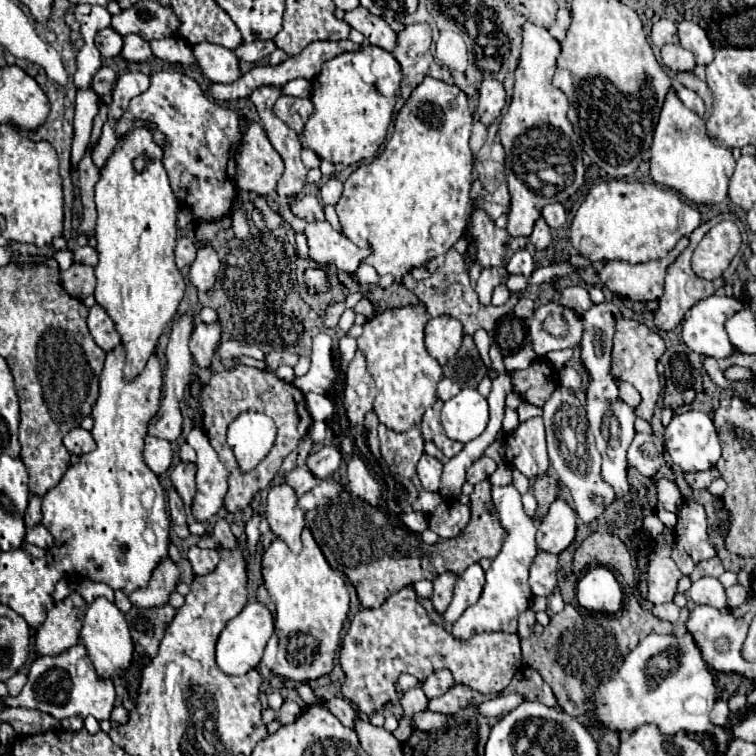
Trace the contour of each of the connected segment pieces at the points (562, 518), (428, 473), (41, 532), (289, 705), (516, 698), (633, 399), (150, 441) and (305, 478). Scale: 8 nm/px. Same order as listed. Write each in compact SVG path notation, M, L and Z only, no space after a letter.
M556 499L550 505L548 515L538 525L536 547L546 553L562 553L576 535L576 513L566 505L564 499Z
M424 453L418 461L418 477L422 487L426 491L438 491L440 475L442 475L442 463L436 457L430 457L428 453Z
M36 525L36 527L28 529L26 541L32 545L38 545L38 547L44 547L44 549L50 549L54 545L54 537L44 525Z
M286 699L284 703L282 703L282 707L280 707L280 713L278 713L278 721L282 723L282 725L286 725L286 723L292 723L298 715L302 713L302 709L300 709L300 705L298 703L294 703L294 701L290 701L290 699Z
M502 693L498 697L492 697L492 699L486 699L482 701L476 711L486 715L486 717L498 717L498 715L506 715L510 713L512 709L516 709L520 703L524 701L522 695L518 693Z
M620 383L620 397L630 405L630 407L638 407L640 405L640 393L630 385L630 383Z
M146 437L144 439L144 463L156 473L162 475L170 469L172 463L172 449L170 443L166 439L158 439L158 437Z
M296 467L288 473L288 485L296 491L296 495L308 493L316 483L318 483L318 479L310 473L308 467Z

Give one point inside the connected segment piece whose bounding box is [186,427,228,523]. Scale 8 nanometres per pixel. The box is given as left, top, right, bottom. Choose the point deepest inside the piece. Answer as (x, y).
(211, 478)

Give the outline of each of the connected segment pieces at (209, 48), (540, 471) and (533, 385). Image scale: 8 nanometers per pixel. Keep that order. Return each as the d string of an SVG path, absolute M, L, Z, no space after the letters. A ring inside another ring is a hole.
M200 43L194 47L194 55L212 83L232 83L240 77L240 65L234 49L214 43Z
M532 417L524 423L518 425L516 431L512 431L506 437L506 459L508 465L516 467L520 473L524 473L528 479L536 479L542 477L550 465L548 455L546 455L546 439L544 439L544 423L540 417Z
M534 361L528 369L512 371L510 379L514 385L518 385L516 389L520 389L522 399L538 407L544 405L544 401L552 395L558 385L558 375L546 361ZM544 389L546 393L542 393Z

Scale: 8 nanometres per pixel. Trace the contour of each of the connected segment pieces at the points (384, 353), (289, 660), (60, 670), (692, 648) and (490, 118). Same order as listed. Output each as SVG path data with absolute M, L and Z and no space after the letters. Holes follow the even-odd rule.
M406 305L386 309L382 315L372 317L364 325L364 333L358 337L358 351L366 357L366 369L374 377L378 395L374 401L374 413L380 423L394 431L408 431L428 407L436 403L436 385L440 383L442 367L424 345L424 325L428 321L426 307Z
M310 529L302 531L302 543L302 553L294 555L284 541L274 539L262 557L264 585L276 605L274 637L266 645L262 661L272 673L296 683L312 681L332 671L334 651L340 645L342 625L350 609L350 595L344 579L330 569Z
M82 643L66 649L66 653L54 657L34 657L30 663L28 683L16 697L8 697L6 703L10 707L28 707L54 715L56 719L66 717L88 717L94 715L98 721L110 719L110 711L114 707L114 683L112 679L100 677L88 659L88 653Z
M686 631L682 637L676 635L648 635L638 643L634 651L624 659L618 675L610 679L608 683L602 683L594 689L592 701L596 703L596 715L600 721L610 727L622 731L634 731L644 723L654 723L660 727L664 735L676 735L678 731L688 733L712 733L716 735L718 751L724 751L730 743L730 735L724 727L714 727L710 723L710 711L716 703L716 687L714 687L714 675L706 661L702 659L702 651L698 649L694 637ZM658 653L674 653L676 659L672 663L672 669L666 677L660 679L660 685L654 685L654 681L648 677L646 667L648 661Z
M484 79L480 85L480 97L478 97L478 107L476 107L478 119L486 127L490 127L500 117L504 103L506 103L506 91L502 83L498 83L496 79Z

